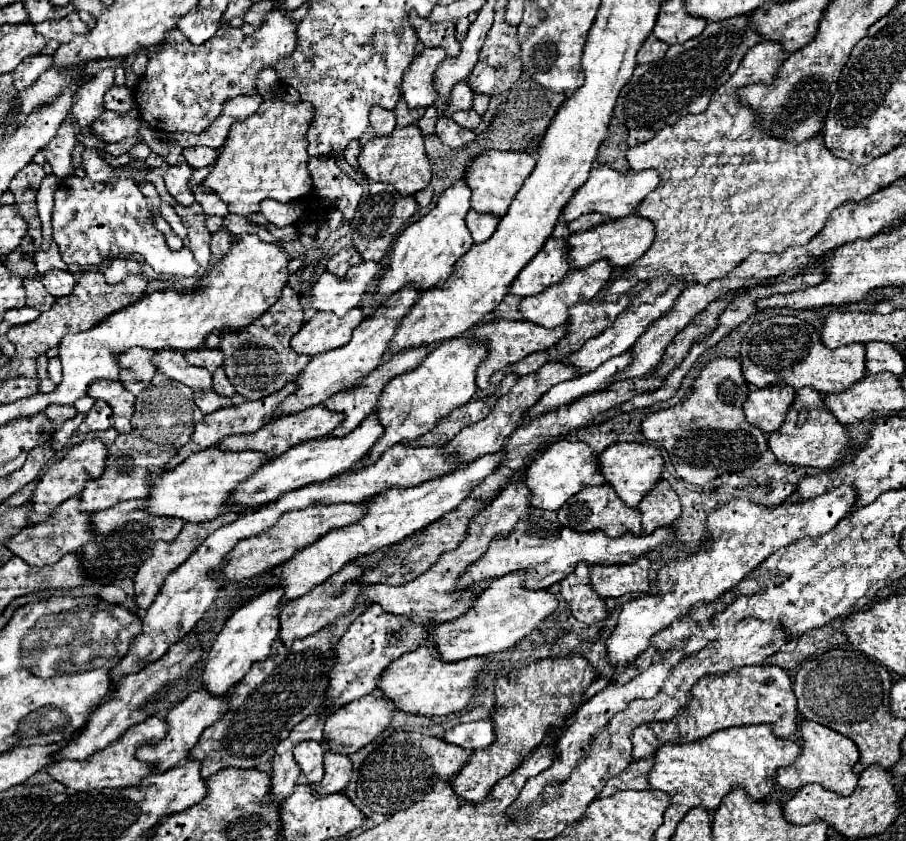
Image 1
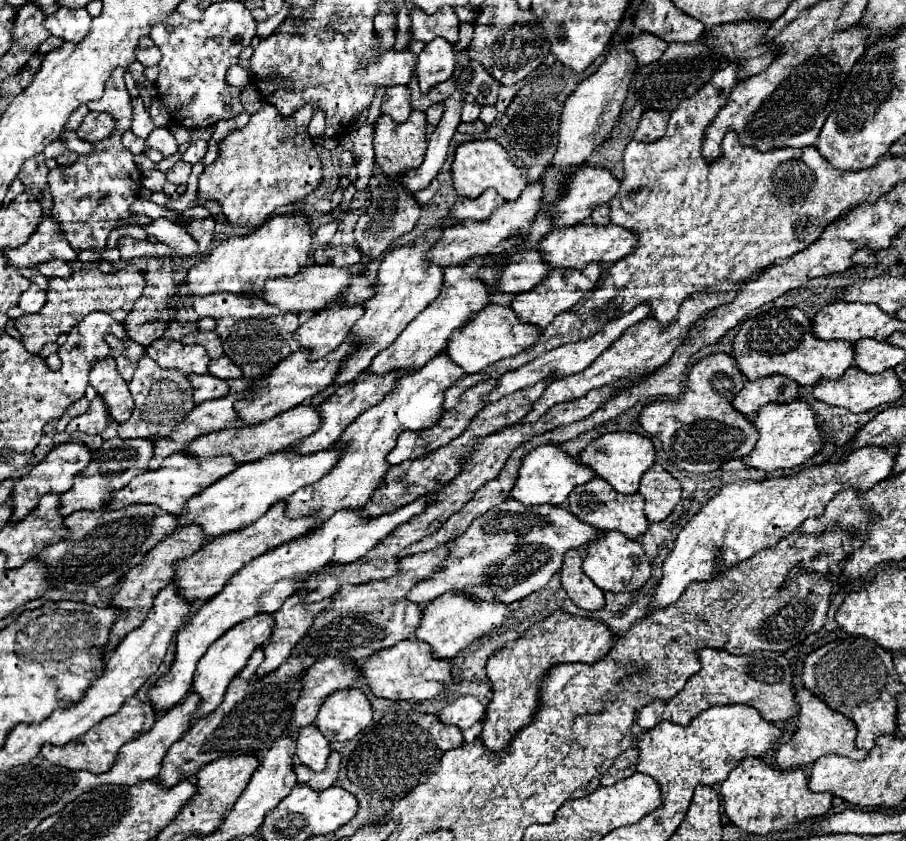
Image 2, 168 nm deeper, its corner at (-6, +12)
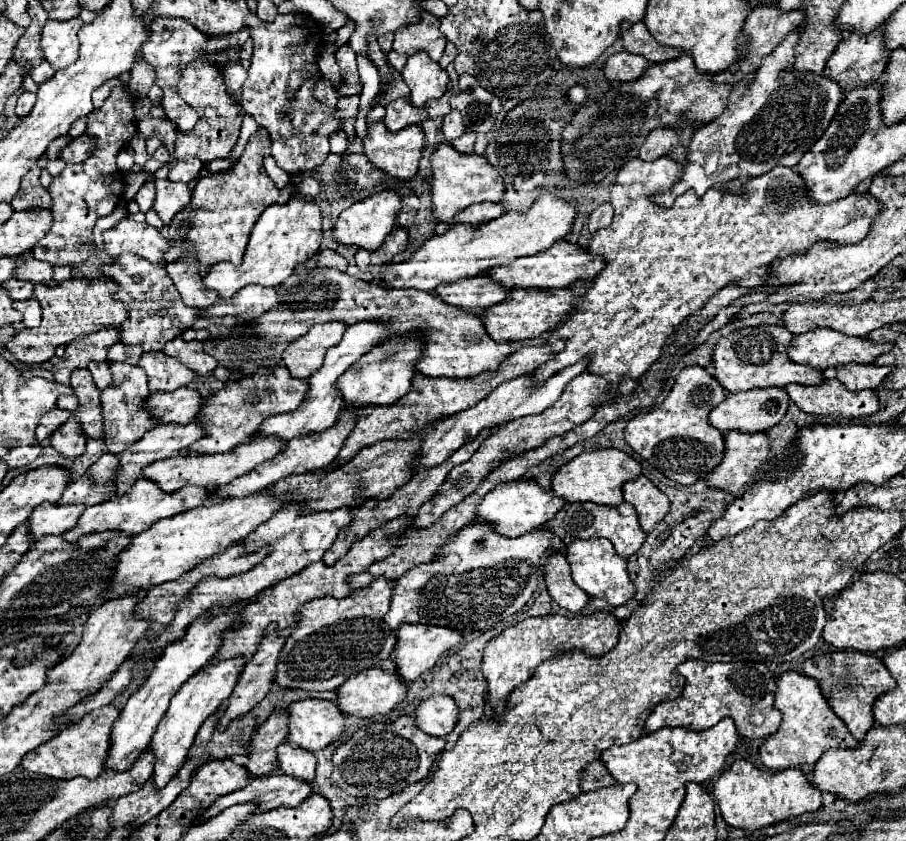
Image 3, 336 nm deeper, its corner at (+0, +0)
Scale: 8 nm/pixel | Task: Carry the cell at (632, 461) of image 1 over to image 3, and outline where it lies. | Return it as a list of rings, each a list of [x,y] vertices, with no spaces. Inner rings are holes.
[[[596,449],[592,453],[582,453],[574,457],[570,463],[562,465],[552,479],[552,491],[564,497],[566,501],[592,501],[600,505],[618,505],[624,501],[622,485],[638,475],[642,475],[642,467],[634,457],[626,455],[620,449]]]

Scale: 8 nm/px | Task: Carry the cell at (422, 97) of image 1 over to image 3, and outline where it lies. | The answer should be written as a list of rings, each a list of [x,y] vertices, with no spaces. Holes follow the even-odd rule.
[[[422,51],[408,57],[402,77],[410,87],[410,103],[414,107],[424,107],[430,99],[440,99],[450,81],[448,73]]]

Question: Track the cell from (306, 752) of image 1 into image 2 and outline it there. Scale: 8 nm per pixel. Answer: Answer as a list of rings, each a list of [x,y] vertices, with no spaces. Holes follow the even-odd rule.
[[[314,725],[300,729],[298,741],[296,741],[296,755],[302,765],[306,765],[314,771],[324,769],[326,759],[330,755],[330,747],[328,747],[328,741],[324,739],[324,735]]]

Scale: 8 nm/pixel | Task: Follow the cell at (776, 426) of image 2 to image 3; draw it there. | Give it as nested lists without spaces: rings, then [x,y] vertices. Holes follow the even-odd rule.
[[[764,431],[726,433],[726,453],[722,465],[718,465],[718,469],[708,475],[708,485],[728,489],[730,493],[740,493],[740,489],[744,489],[758,471],[768,467],[768,461],[772,473],[776,471],[772,459],[768,459],[770,451],[770,439]]]

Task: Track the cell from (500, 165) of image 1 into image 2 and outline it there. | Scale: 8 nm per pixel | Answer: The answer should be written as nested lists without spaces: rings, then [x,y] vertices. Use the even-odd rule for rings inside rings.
[[[474,139],[474,141],[460,143],[456,147],[454,161],[452,161],[452,181],[454,181],[456,193],[468,199],[476,199],[478,195],[482,195],[482,191],[492,187],[506,201],[514,201],[522,193],[522,189],[528,185],[524,169],[518,169],[508,157],[508,153],[500,149],[500,145],[496,145],[496,141],[492,139]]]

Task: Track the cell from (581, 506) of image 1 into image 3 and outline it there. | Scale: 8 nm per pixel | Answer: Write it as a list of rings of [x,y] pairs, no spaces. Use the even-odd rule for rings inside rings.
[[[570,503],[564,517],[564,529],[574,539],[594,539],[594,537],[606,537],[612,541],[616,553],[624,559],[634,555],[642,543],[646,533],[640,529],[636,509],[630,503],[620,503],[616,507],[612,505],[598,505],[598,503]]]

